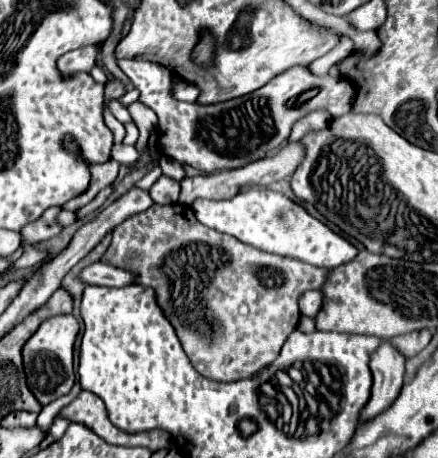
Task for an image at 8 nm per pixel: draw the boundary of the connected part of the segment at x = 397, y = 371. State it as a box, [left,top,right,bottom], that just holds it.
[362,340,406,422]

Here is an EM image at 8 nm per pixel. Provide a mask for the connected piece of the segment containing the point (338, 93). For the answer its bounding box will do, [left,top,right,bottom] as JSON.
[118,60,356,172]

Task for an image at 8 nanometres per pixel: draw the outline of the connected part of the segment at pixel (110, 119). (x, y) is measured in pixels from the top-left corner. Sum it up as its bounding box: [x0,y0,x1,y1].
[102,100,126,142]

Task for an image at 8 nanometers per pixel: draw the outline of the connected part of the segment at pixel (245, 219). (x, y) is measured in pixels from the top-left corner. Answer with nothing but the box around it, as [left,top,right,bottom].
[192,190,358,268]

